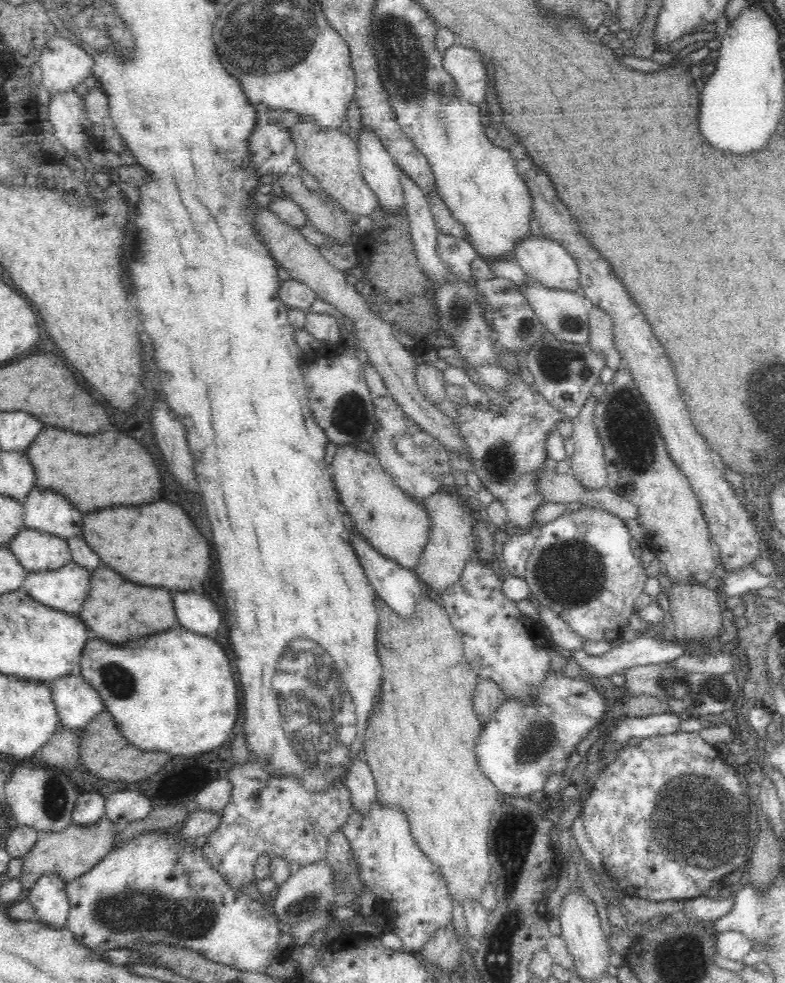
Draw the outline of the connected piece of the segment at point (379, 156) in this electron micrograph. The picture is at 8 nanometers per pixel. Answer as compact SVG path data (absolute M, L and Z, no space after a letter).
M364 125L359 130L356 143L361 174L378 197L379 206L390 213L404 209L400 169L382 145L380 137Z

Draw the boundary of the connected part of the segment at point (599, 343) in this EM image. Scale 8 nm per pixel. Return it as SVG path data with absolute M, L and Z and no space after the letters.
M589 305L589 329L588 345L594 349L594 353L602 354L608 368L618 370L621 367L622 357L613 341L611 317L604 310Z

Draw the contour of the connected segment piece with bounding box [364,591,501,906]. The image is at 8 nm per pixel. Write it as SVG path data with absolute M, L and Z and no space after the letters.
M425 591L420 595L416 606L414 606L414 612L408 618L402 618L394 609L386 605L384 599L376 596L375 605L379 614L379 620L377 622L377 654L380 658L380 663L383 666L383 675L381 685L379 686L379 697L372 707L369 719L366 725L366 732L364 737L365 750L364 757L366 762L372 771L372 776L376 779L376 800L382 803L382 805L398 805L402 807L402 811L406 813L408 817L408 823L410 823L410 832L414 841L426 857L434 863L434 865L440 868L444 879L448 881L448 893L453 899L457 899L460 905L463 906L463 902L466 899L480 899L481 894L484 891L484 886L489 882L490 872L492 872L491 864L488 858L488 839L487 832L489 829L490 817L496 804L500 804L501 796L497 792L497 788L494 783L486 777L478 766L478 759L476 756L475 746L478 733L481 729L480 720L476 716L474 710L474 691L475 684L478 681L476 671L470 666L470 663L466 661L465 653L463 650L462 639L456 632L452 621L446 612L446 609L440 603L437 597Z

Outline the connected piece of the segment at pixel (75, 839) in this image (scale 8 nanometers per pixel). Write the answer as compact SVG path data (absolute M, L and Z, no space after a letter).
M106 815L91 825L72 823L59 831L40 832L34 846L21 858L23 864L18 878L24 895L28 894L29 888L34 884L34 881L44 873L56 873L69 883L71 880L80 877L81 874L88 872L108 852L114 849L119 832L118 827Z

